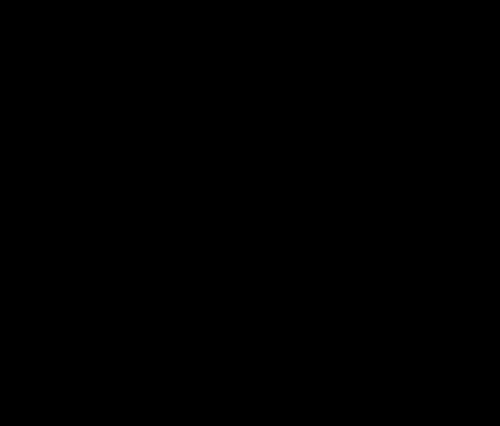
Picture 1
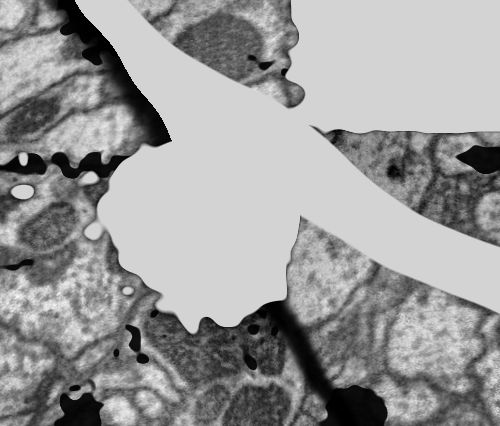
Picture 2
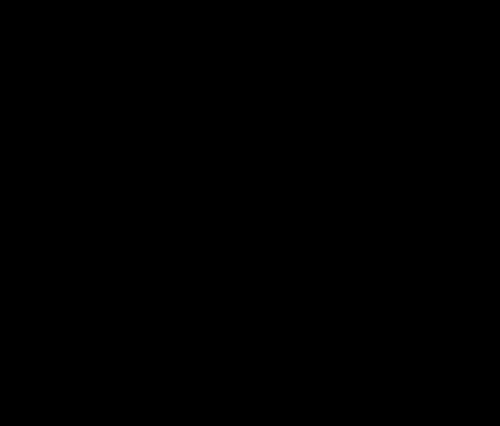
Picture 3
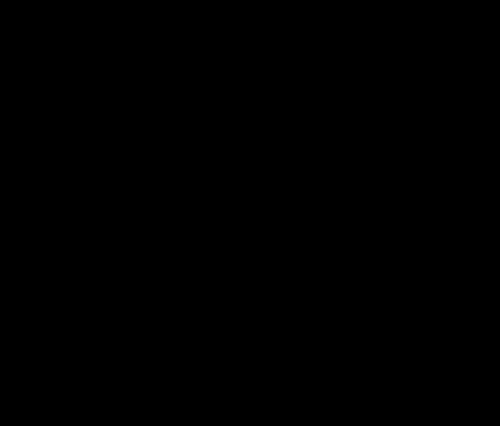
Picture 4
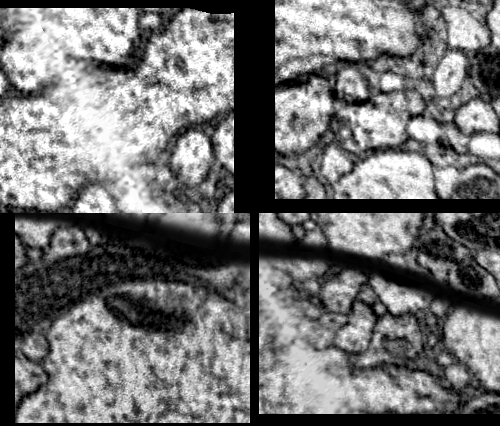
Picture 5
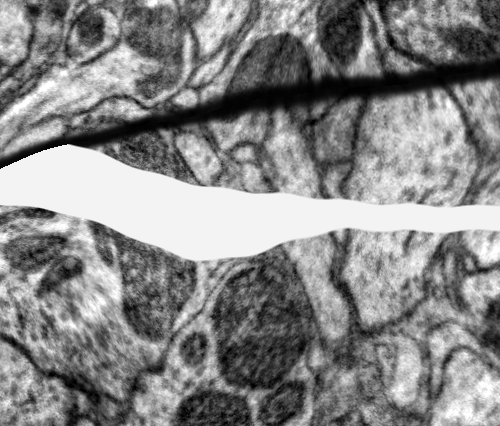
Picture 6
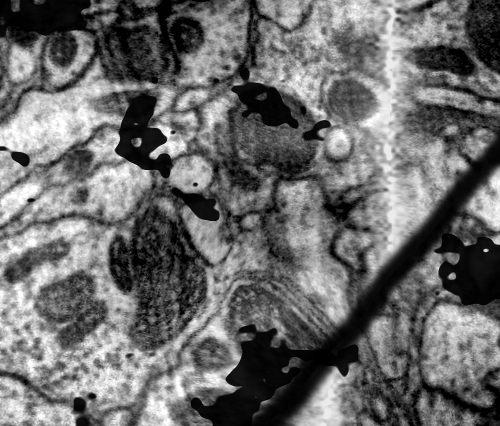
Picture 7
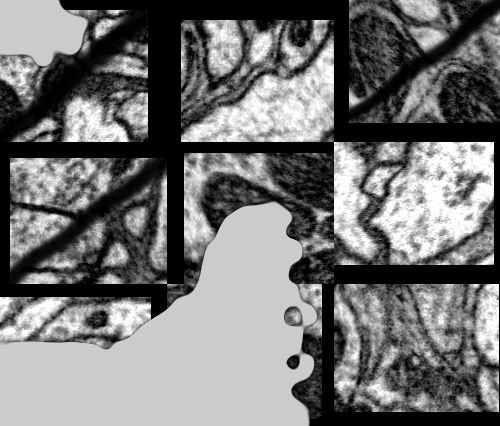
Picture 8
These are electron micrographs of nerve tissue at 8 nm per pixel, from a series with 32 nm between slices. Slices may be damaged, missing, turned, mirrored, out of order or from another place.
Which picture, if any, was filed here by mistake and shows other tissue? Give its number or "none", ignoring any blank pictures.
5

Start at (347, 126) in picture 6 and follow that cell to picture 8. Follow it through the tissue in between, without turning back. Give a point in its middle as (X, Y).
(392, 150)

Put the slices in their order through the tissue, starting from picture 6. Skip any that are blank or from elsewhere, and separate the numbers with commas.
6, 8, 7, 2

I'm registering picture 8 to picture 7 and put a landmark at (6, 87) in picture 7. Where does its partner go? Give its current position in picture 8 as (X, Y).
(240, 71)

